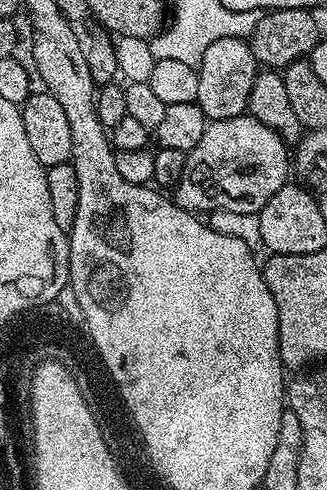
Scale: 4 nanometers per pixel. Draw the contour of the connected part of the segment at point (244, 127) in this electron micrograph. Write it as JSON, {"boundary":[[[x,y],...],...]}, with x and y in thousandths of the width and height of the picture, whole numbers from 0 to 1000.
{"boundary":[[[746,231],[700,239],[697,245],[636,249],[627,271],[615,271],[615,288],[602,288],[596,302],[572,310],[560,351],[529,384],[529,412],[538,424],[587,435],[697,431],[789,439],[810,410],[823,410],[823,402],[835,402],[847,386],[881,380],[878,347],[890,333],[878,327],[878,308],[884,300],[865,290],[865,282],[823,263],[823,255],[798,255],[798,247],[786,247],[771,235]]]}

